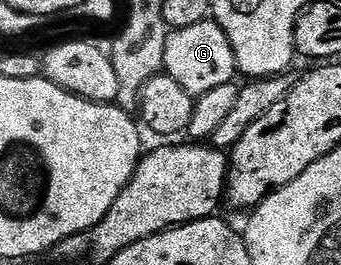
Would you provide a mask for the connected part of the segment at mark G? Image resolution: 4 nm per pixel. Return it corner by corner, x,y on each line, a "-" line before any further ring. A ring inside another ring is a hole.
211,18
197,22
197,26
168,31
162,71
173,78
181,90
198,98
201,94
209,94
209,90
214,90
216,86
225,86
236,79
233,46
225,30
221,30
221,26

